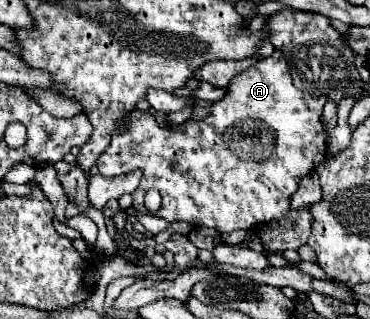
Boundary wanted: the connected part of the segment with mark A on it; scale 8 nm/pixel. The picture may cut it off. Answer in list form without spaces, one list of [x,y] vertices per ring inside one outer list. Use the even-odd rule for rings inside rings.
[[[275,49],[271,57],[263,57],[253,67],[239,73],[229,83],[227,95],[219,103],[211,105],[211,113],[205,119],[189,119],[181,125],[161,127],[147,111],[135,109],[125,115],[123,127],[115,129],[111,145],[101,153],[97,169],[103,173],[103,177],[129,173],[131,167],[143,171],[141,183],[133,193],[133,207],[139,209],[139,213],[149,213],[143,205],[143,197],[149,189],[157,189],[163,201],[161,209],[157,209],[153,215],[169,223],[191,223],[193,219],[197,225],[213,227],[219,233],[251,229],[257,223],[269,223],[271,219],[287,217],[291,209],[291,197],[297,191],[301,177],[313,173],[325,159],[327,133],[321,123],[325,101],[327,97],[307,95],[293,85],[287,61],[283,53]]]

